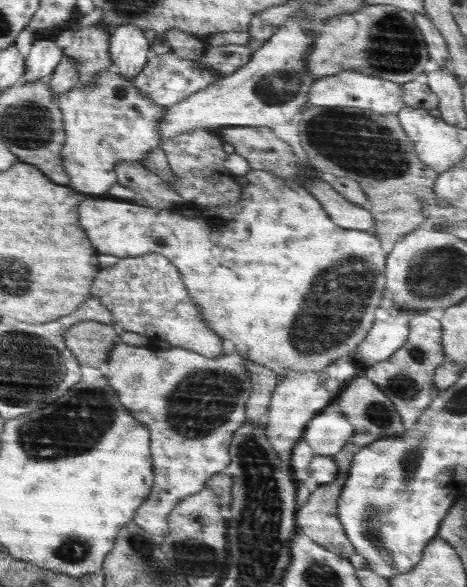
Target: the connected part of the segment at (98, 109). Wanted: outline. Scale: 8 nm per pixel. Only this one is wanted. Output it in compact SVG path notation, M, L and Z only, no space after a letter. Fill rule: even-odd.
M111 64L107 70L99 72L93 82L89 84L77 84L65 94L57 98L58 108L63 114L63 130L65 130L65 143L61 149L63 170L69 176L68 187L75 190L78 199L83 198L112 198L109 194L111 186L117 183L113 171L118 161L131 160L139 162L149 156L151 150L155 150L159 144L159 121L164 114L164 108L153 105L143 96L135 84L119 74L115 64Z

